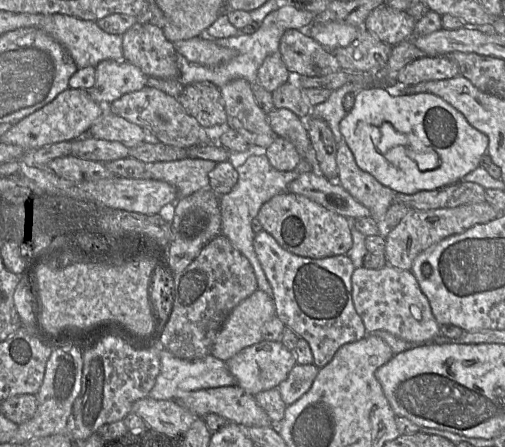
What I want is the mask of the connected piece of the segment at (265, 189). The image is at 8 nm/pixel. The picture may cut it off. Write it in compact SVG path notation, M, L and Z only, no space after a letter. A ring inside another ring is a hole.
M231 154L229 161L231 161L238 172L238 181L229 193L220 197L221 234L226 236L232 245L249 260L257 279L258 289L267 293L274 300L272 287L254 249L256 233L252 230L251 222L257 216L264 203L268 202L275 195L287 191L290 182L303 173L313 171L313 168L306 160L301 159L293 170L279 171L270 164L265 154L251 155L245 161L237 160Z

